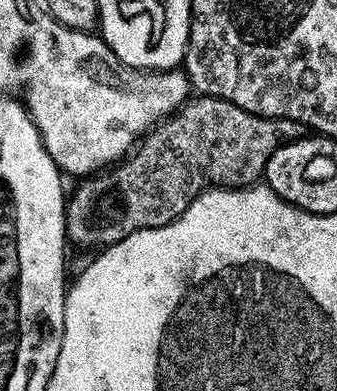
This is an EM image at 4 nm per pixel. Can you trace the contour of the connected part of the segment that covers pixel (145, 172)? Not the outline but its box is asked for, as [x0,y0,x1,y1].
[66,94,301,249]

